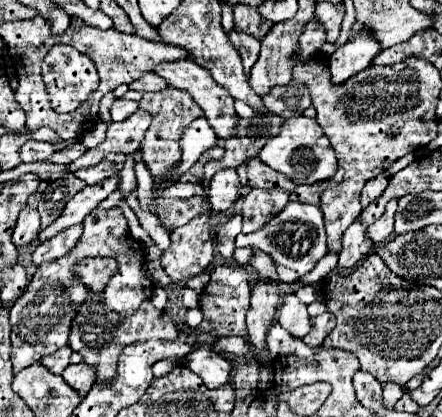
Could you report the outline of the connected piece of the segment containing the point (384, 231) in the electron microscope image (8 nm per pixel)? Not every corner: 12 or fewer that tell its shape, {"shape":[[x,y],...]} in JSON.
{"shape":[[398,199],[388,201],[384,215],[366,229],[374,245],[394,233]]}

